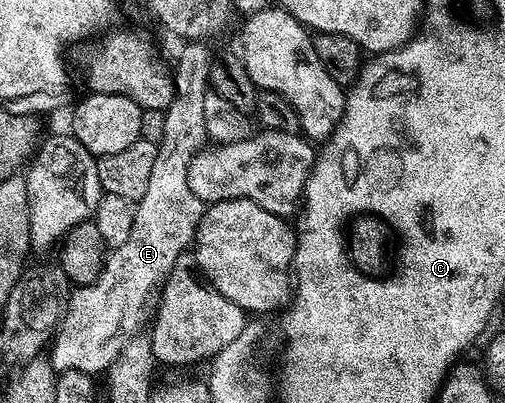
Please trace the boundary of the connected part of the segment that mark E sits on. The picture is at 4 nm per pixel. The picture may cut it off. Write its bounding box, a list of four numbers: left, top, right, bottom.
[49,40,212,376]

